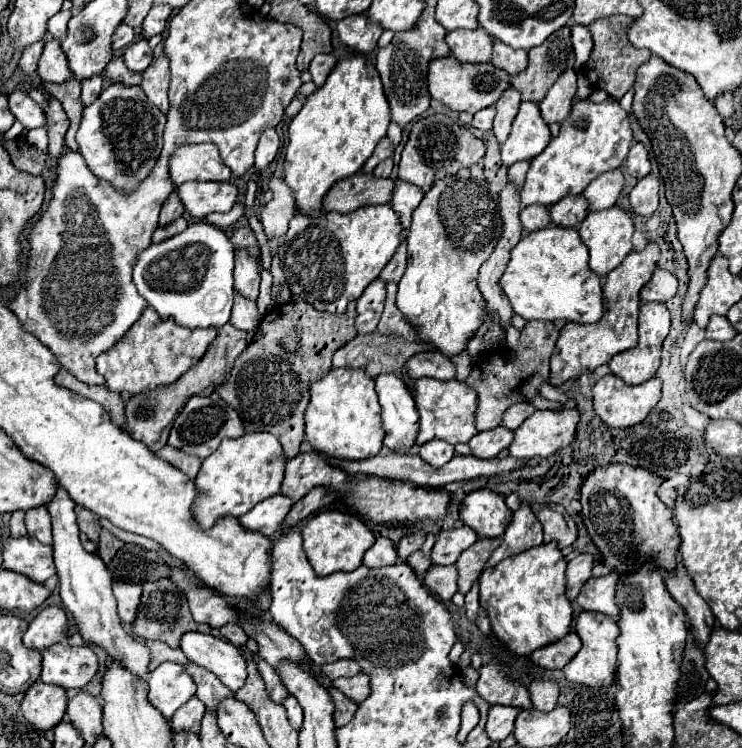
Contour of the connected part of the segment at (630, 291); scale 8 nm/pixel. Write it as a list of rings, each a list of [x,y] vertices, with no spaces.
[[[648,244],[642,252],[630,252],[620,266],[616,266],[604,284],[604,316],[596,324],[566,324],[560,330],[554,352],[550,356],[550,384],[560,386],[568,380],[576,380],[584,370],[594,372],[598,366],[608,364],[610,358],[622,350],[634,348],[638,344],[638,308],[640,308],[640,288],[650,280],[660,250],[656,244]]]

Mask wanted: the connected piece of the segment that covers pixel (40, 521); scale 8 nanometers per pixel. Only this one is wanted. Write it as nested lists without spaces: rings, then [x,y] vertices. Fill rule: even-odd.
[[[46,506],[30,508],[30,510],[24,512],[24,516],[26,516],[26,528],[28,528],[28,534],[34,536],[36,540],[44,542],[44,544],[52,544],[50,514],[48,514]]]

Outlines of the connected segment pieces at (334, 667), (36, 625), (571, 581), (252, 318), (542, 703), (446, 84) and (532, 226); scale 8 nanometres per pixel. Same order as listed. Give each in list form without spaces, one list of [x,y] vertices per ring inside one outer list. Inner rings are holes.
[[[346,658],[346,660],[336,660],[336,662],[324,664],[324,666],[320,666],[320,668],[322,668],[322,674],[324,674],[326,678],[330,678],[330,680],[336,680],[336,678],[340,678],[340,676],[354,676],[354,674],[360,670],[358,662],[354,662],[354,660],[350,660],[350,658]]]
[[[58,606],[44,608],[24,632],[24,646],[30,650],[46,650],[52,644],[58,644],[68,634],[68,618],[66,612]]]
[[[580,554],[574,560],[568,562],[568,570],[566,570],[566,598],[570,602],[574,602],[576,594],[580,592],[582,584],[590,578],[594,566],[594,556],[592,554]]]
[[[234,292],[234,308],[232,308],[230,324],[240,330],[246,330],[246,332],[256,330],[260,324],[260,314],[256,308],[256,302],[248,300],[240,292]]]
[[[534,678],[530,682],[528,690],[530,690],[532,706],[536,710],[542,710],[542,712],[554,710],[556,700],[558,700],[558,694],[560,694],[560,688],[558,688],[558,682],[556,680],[550,680],[550,678]]]
[[[454,56],[432,60],[428,68],[428,88],[434,100],[440,100],[450,110],[476,114],[482,108],[488,108],[498,102],[504,90],[510,88],[510,74],[492,66],[492,64],[460,64]]]
[[[526,206],[522,208],[520,212],[520,222],[522,222],[522,228],[532,232],[532,230],[540,230],[540,228],[546,228],[550,226],[550,216],[548,216],[548,208],[546,206]]]

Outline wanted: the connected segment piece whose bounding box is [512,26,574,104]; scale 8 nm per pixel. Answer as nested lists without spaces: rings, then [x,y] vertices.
[[[566,26],[554,32],[546,44],[540,44],[528,52],[528,68],[518,76],[512,76],[512,86],[520,92],[522,100],[538,104],[570,64],[574,64],[574,52],[570,42],[570,26]]]

